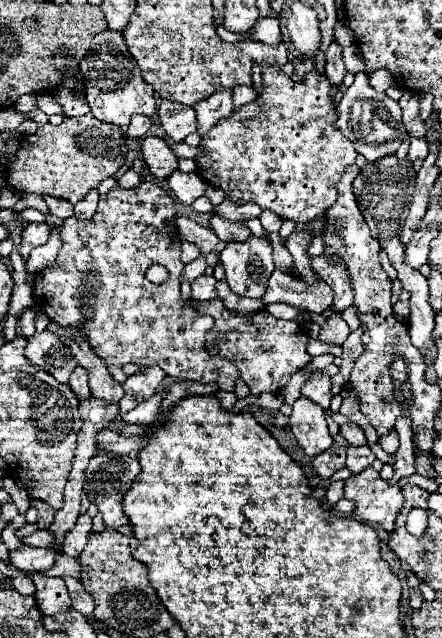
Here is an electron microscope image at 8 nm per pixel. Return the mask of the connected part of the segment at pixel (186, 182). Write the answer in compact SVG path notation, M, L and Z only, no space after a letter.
M175 169L167 181L169 181L169 189L175 195L175 199L185 207L189 207L207 189L207 183L201 179L201 175L197 171L183 173L183 171Z

